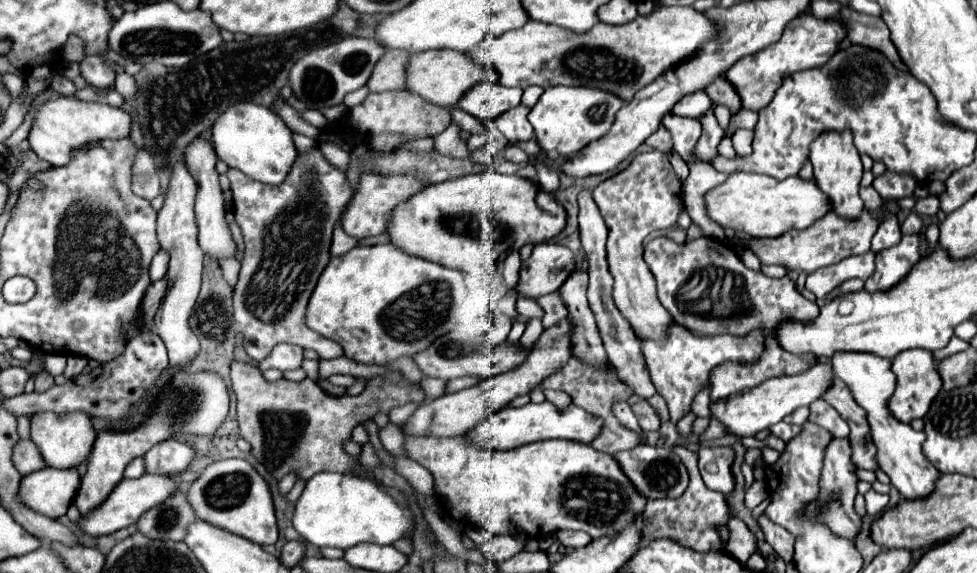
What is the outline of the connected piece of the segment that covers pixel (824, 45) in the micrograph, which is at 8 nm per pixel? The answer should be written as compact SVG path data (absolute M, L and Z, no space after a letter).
M802 14L796 20L788 22L788 26L784 28L778 42L770 44L768 48L764 48L756 54L744 56L724 74L724 78L736 88L736 92L742 100L742 108L760 110L772 100L772 96L778 90L778 86L782 84L784 76L790 76L794 72L800 72L806 68L816 68L818 64L824 64L824 60L828 60L838 50L838 42L844 36L846 36L846 32L838 24L836 18L818 20L814 16Z

